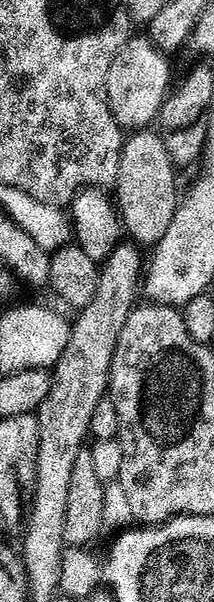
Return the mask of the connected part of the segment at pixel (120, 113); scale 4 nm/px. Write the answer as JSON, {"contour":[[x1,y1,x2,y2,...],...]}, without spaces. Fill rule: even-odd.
{"contour":[[147,36,134,37,127,41,111,59,104,73,104,89,108,96,109,111,126,131,142,131,157,120,170,85,169,59]]}

